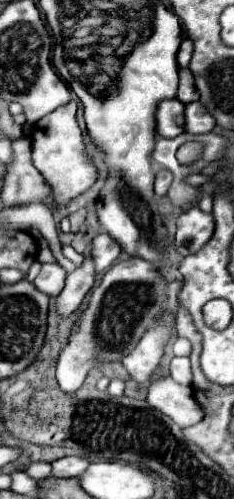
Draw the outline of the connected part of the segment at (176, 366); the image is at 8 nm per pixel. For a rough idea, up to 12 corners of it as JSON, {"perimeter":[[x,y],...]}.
{"perimeter":[[174,357],[170,371],[180,385],[190,385],[189,357]]}

